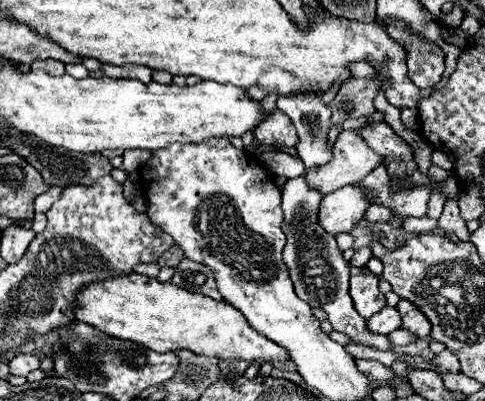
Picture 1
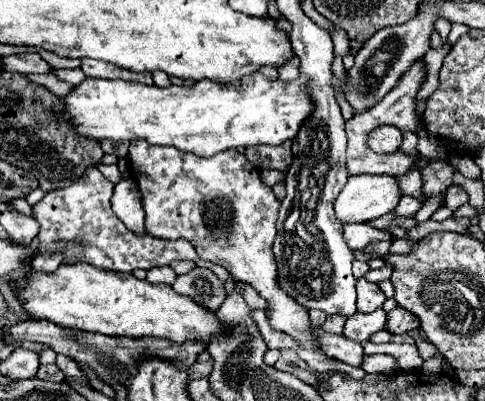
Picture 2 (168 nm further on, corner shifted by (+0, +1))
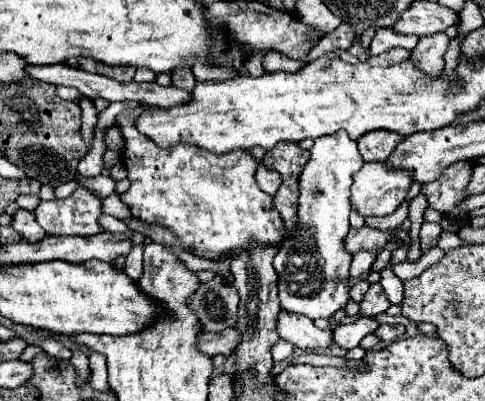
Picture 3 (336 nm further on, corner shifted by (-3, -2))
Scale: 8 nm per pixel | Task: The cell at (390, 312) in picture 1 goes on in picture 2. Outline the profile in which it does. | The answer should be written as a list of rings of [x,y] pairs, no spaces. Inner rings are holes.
[[[374,310],[370,314],[352,314],[346,324],[344,324],[344,336],[354,340],[354,342],[364,342],[368,340],[374,332],[382,330],[384,328],[384,318],[386,318],[386,312],[384,310]]]

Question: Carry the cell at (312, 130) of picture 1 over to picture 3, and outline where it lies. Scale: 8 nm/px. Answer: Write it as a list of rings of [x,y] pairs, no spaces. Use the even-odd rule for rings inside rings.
[[[337,131],[335,135],[323,135],[315,139],[315,145],[311,147],[311,157],[307,165],[303,167],[303,173],[299,177],[299,207],[297,207],[297,227],[279,243],[279,251],[273,259],[273,267],[279,275],[279,301],[281,307],[293,313],[307,315],[309,319],[329,319],[333,313],[345,309],[349,303],[349,267],[353,261],[353,255],[345,249],[345,235],[349,233],[349,187],[353,183],[353,173],[363,167],[363,157],[357,149],[357,141],[351,141],[351,137],[345,131]]]

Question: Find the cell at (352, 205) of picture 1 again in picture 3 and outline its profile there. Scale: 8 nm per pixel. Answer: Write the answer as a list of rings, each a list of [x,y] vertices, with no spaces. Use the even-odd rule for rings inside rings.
[[[365,163],[351,185],[351,207],[363,217],[391,215],[405,199],[411,175],[383,167],[383,163]]]

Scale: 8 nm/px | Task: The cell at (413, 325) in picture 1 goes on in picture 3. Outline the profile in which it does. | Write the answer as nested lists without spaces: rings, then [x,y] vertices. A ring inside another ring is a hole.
[[[381,325],[375,335],[383,341],[397,341],[399,337],[403,337],[405,333],[405,327],[403,325]]]

